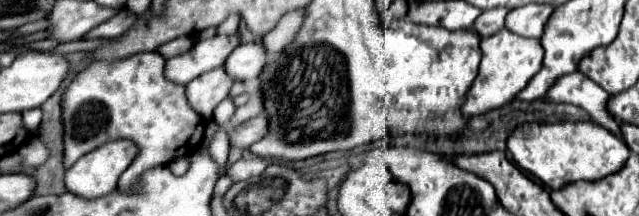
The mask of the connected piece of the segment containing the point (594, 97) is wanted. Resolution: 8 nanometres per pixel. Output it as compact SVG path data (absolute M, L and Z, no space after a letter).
M573 72L559 78L559 82L555 82L555 86L551 86L551 90L547 92L547 98L551 102L567 102L581 106L591 114L595 122L599 122L613 134L621 132L619 122L607 112L609 94L581 72Z

